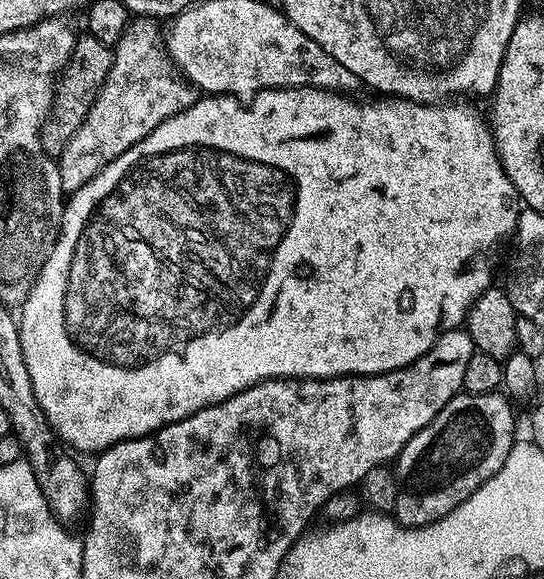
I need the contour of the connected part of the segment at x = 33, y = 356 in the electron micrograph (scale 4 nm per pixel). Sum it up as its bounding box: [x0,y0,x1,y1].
[18,89,519,455]

